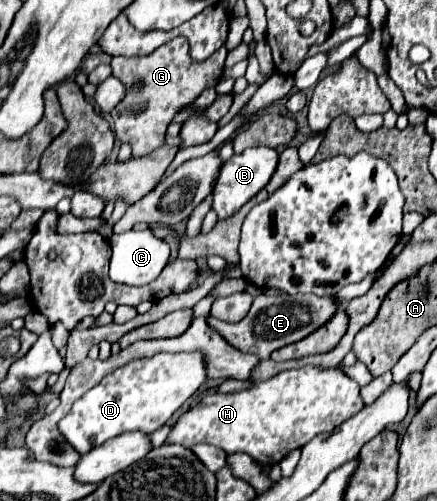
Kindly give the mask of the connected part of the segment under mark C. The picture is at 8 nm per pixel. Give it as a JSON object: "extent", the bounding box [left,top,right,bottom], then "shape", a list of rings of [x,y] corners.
{"extent":[110,228,170,286],"shape":[[[150,228],[138,234],[114,234],[110,238],[110,246],[114,252],[110,262],[110,280],[126,286],[144,286],[158,278],[170,256],[170,246],[164,240],[158,240]]]}

